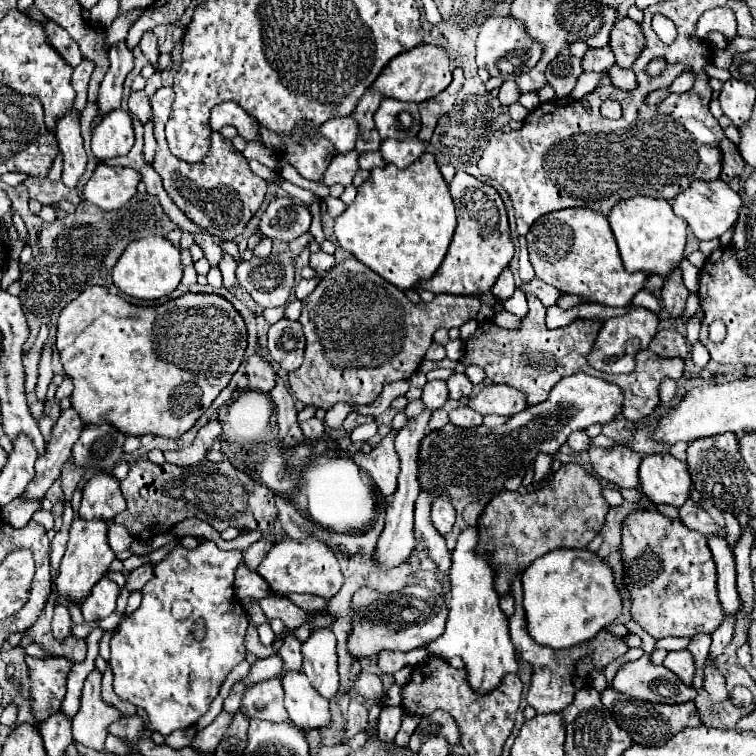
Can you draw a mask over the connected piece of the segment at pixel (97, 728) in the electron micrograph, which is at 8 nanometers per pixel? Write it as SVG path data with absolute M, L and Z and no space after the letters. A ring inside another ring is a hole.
M95 668L83 686L79 712L73 718L73 742L87 748L103 750L107 738L107 722L113 722L119 712L101 700L101 672Z

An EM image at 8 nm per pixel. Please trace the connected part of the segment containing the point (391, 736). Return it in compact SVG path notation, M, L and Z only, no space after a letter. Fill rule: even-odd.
M387 706L381 710L379 714L379 722L377 722L377 738L385 744L393 742L395 740L395 734L399 732L401 728L401 716L403 716L403 710L397 706Z

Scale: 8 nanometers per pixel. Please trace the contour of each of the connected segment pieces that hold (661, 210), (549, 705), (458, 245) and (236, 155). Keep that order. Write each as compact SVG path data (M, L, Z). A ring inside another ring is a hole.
M635 196L629 200L619 200L609 216L611 230L615 234L623 266L627 272L657 272L661 278L667 278L671 270L681 268L683 282L690 293L699 289L699 269L692 265L684 256L687 241L687 222L671 210L667 200Z
M521 574L513 578L511 594L515 598L515 614L509 618L509 632L511 632L511 642L521 650L521 658L533 666L533 676L531 676L531 686L527 692L527 702L537 710L537 714L551 714L551 712L561 712L565 706L573 702L575 690L579 690L583 684L587 684L587 678L593 670L605 670L607 664L623 656L629 649L625 643L625 638L613 636L607 630L601 630L591 642L579 644L571 650L551 650L545 646L539 646L527 638L527 622L523 618L523 606L521 606Z
M457 170L453 180L449 182L449 192L457 208L457 230L453 234L449 252L427 284L423 282L421 288L431 290L435 294L461 294L473 296L477 292L487 292L499 278L499 274L509 266L513 258L513 240L507 224L505 204L499 192L473 178L471 174Z
M161 86L149 100L153 108L153 130L157 140L157 152L153 160L155 172L163 180L163 188L169 194L169 198L185 212L185 216L195 222L199 228L203 228L209 234L217 234L221 240L235 240L239 236L247 222L255 216L255 212L261 208L267 182L255 176L243 158L241 152L237 152L231 144L231 140L223 138L219 132L211 132L211 146L207 156L201 162L189 164L179 160L171 154L165 135L165 125L171 112L171 102L175 94L171 88Z

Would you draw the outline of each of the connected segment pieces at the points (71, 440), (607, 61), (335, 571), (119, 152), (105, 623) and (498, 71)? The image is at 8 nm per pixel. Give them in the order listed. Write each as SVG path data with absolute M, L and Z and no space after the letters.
M71 408L63 410L51 430L51 440L45 446L45 454L39 456L35 464L35 478L23 492L25 498L39 500L45 496L49 486L61 476L61 466L69 460L71 448L77 442L81 430L83 422L79 422L77 414Z
M603 46L597 50L589 48L581 60L583 72L607 72L613 64L615 64L615 58L613 58L609 46Z
M283 538L271 546L271 550L265 554L263 562L257 568L257 574L269 584L271 592L287 596L287 594L313 594L321 596L325 600L333 598L341 586L343 586L343 574L337 562L337 556L333 550L323 544L317 538L303 538L303 540L293 540L293 538Z
M113 110L93 128L91 150L99 160L125 156L135 142L131 116L123 110Z
M113 612L113 614L107 618L100 620L98 627L104 631L113 631L119 626L124 617L125 614L118 614L117 612Z
M491 16L479 26L475 42L475 60L479 68L485 68L491 76L501 80L515 80L519 74L531 70L543 54L543 46L527 34L527 28L521 20L513 16Z

